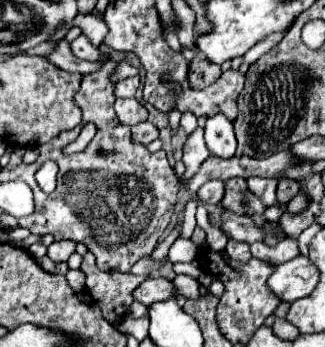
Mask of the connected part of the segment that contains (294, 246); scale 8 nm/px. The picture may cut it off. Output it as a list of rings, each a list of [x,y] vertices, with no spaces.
[[[290,237],[276,243],[276,245],[272,245],[272,247],[266,245],[266,243],[252,243],[250,253],[252,253],[252,257],[268,261],[274,267],[278,267],[284,261],[290,261],[292,257],[298,255],[298,243],[296,243],[296,239],[290,239]]]

